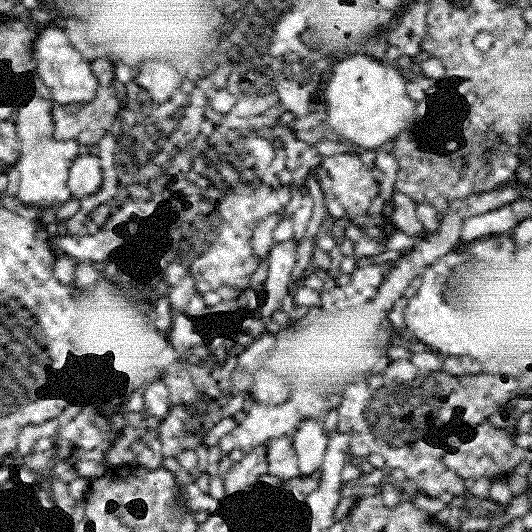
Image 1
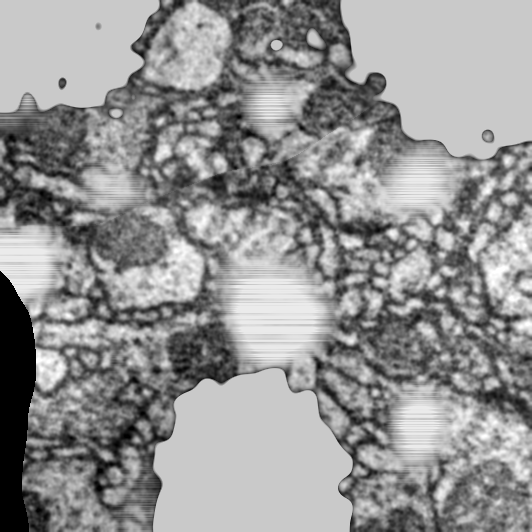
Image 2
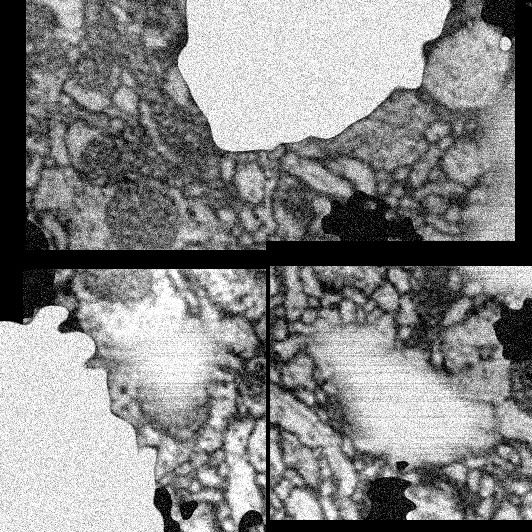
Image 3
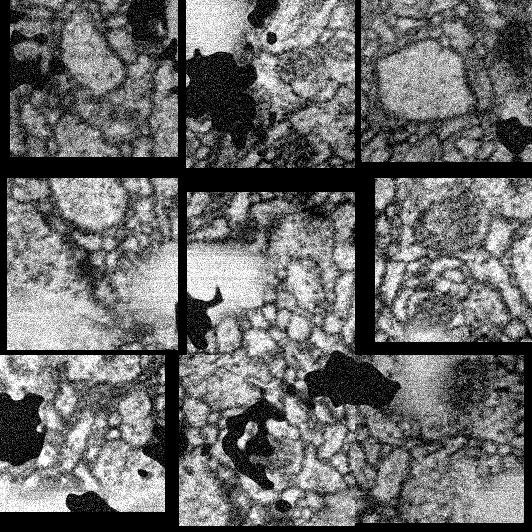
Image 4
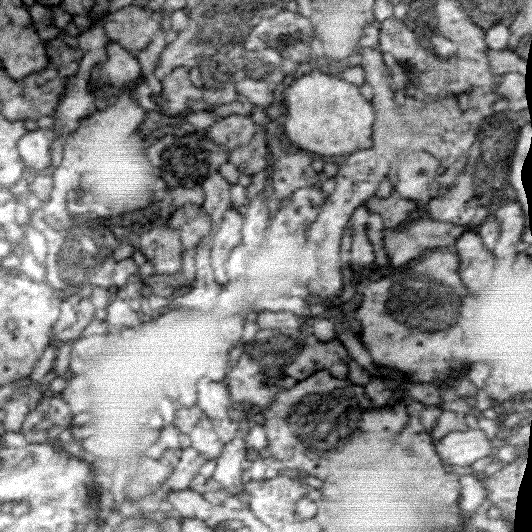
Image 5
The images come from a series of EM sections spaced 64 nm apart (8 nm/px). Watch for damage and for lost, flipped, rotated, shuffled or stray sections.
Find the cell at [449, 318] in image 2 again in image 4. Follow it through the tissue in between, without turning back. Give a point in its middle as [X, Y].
[195, 412]

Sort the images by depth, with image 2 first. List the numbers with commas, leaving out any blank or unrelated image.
2, 3, 1, 5, 4

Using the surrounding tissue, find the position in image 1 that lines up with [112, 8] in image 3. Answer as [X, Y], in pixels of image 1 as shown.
[238, 17]

